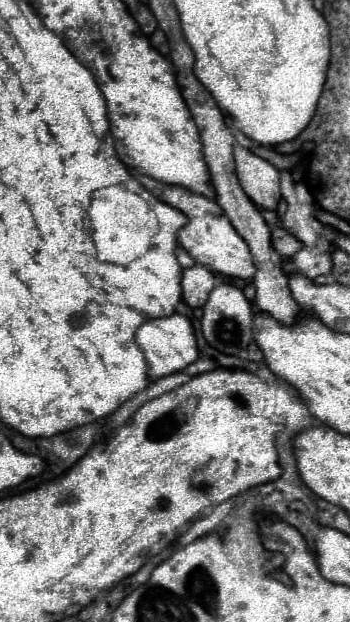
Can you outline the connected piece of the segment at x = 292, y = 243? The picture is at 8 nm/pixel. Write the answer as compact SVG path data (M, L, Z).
M274 227L272 229L272 243L274 243L274 249L284 257L284 259L288 259L288 257L292 257L294 253L298 253L304 245L302 245L302 241L298 239L298 237L294 237L288 229L284 229L284 227Z

